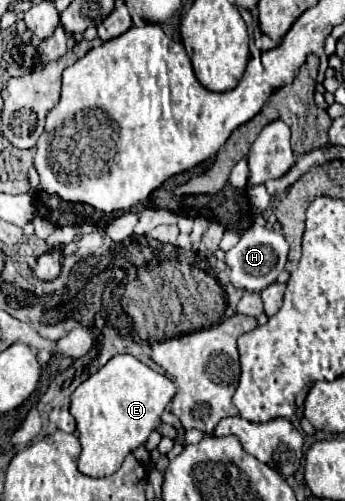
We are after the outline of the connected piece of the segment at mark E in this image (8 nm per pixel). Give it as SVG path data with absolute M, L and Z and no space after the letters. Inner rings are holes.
M114 355L71 395L70 413L76 419L78 439L82 443L78 469L88 477L108 477L116 473L124 457L144 445L148 435L160 425L160 415L164 423L174 425L184 437L185 429L180 427L180 421L170 411L164 411L174 393L176 385L166 375L150 369L132 355Z

